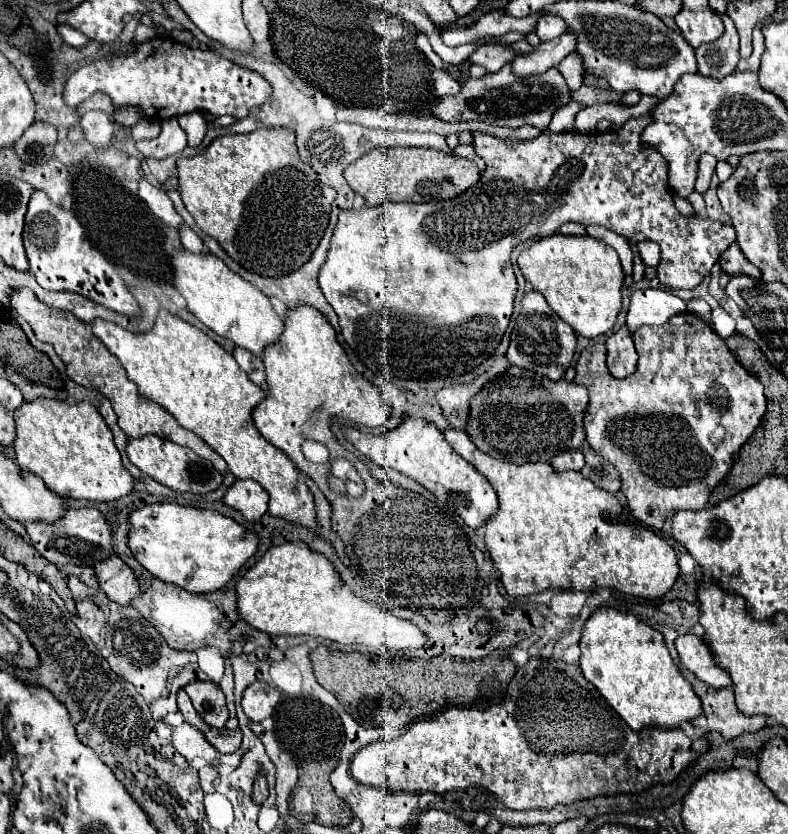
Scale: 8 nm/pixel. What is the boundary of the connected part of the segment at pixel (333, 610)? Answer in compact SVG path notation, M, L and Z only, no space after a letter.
M291 541L291 543L271 547L237 581L235 593L237 593L239 619L243 619L247 625L267 635L311 635L311 637L323 637L341 645L357 643L357 645L373 645L373 647L385 647L385 649L419 649L427 639L425 633L421 633L415 623L397 619L389 611L383 611L363 599L357 599L351 593L351 589L339 579L333 565L323 555L311 551L301 541Z

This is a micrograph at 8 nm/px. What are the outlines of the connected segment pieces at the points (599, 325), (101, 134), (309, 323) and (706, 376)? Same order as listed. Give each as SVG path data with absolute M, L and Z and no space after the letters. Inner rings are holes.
M557 233L521 251L517 263L531 287L545 297L549 307L569 323L577 335L593 339L613 329L621 311L621 289L625 279L615 249L589 235L571 237Z
M87 111L81 117L81 127L85 131L87 141L97 147L107 147L113 133L113 115L105 111Z
M297 307L295 311L287 311L285 331L277 343L265 349L263 363L269 395L263 403L259 403L259 407L255 407L253 419L263 437L279 447L295 463L295 467L321 467L307 461L301 453L301 443L305 439L313 439L323 443L331 455L343 455L355 465L365 481L367 497L373 495L371 499L381 499L383 503L387 495L391 495L391 499L395 499L395 495L407 495L407 489L401 489L391 481L383 483L375 479L359 457L345 451L335 437L329 437L329 417L359 421L359 425L365 427L383 427L391 417L391 405L371 381L363 379L355 371L347 359L347 353L337 343L333 327L327 325L319 311L313 311L313 307ZM311 417L315 417L315 421L311 421Z
M693 313L673 315L661 327L639 327L635 331L635 349L639 363L635 373L625 379L611 377L605 363L607 347L603 343L583 349L575 365L575 383L589 391L589 407L585 411L587 443L619 471L629 517L645 527L661 529L669 513L705 507L711 491L729 473L735 455L757 429L767 401L763 385L741 367L725 341Z

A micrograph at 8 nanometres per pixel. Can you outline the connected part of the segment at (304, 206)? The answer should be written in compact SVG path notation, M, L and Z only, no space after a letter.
M285 127L257 129L247 135L217 137L203 153L197 153L195 157L179 157L177 169L183 205L193 215L197 227L211 235L235 263L251 269L257 275L268 277L287 275L297 271L301 263L309 261L329 225L331 203L337 195L333 187L321 183L315 171L299 159L295 133Z

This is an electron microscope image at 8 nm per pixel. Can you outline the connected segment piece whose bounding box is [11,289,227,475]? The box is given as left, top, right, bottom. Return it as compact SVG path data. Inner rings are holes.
M17 289L11 297L11 305L31 325L31 329L33 329L33 333L39 341L45 341L45 343L53 345L55 353L61 357L61 361L67 367L69 379L73 379L75 383L79 383L87 389L89 387L97 389L99 393L103 393L111 401L113 411L117 413L117 423L125 431L127 437L143 437L143 435L165 437L165 439L169 439L177 445L193 449L199 457L211 461L213 467L221 475L227 473L227 463L223 463L223 459L219 459L219 455L215 455L215 451L211 451L211 447L207 447L207 443L203 443L203 439L199 439L197 435L191 435L191 431L181 431L181 427L175 423L175 417L171 413L163 411L163 407L159 407L159 405L155 405L149 399L143 399L139 395L135 383L129 381L125 371L121 369L119 359L115 359L107 351L107 347L93 335L89 325L79 321L71 311L55 309L55 307L49 307L49 305L41 303L33 295L31 289Z

